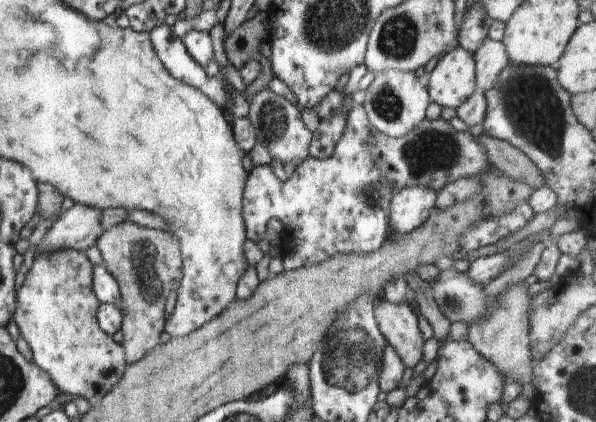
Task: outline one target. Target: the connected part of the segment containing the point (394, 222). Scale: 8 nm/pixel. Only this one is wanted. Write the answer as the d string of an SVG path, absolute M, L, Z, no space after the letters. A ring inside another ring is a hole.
M429 186L401 188L391 200L389 224L391 234L408 234L427 221L435 208L437 192Z

